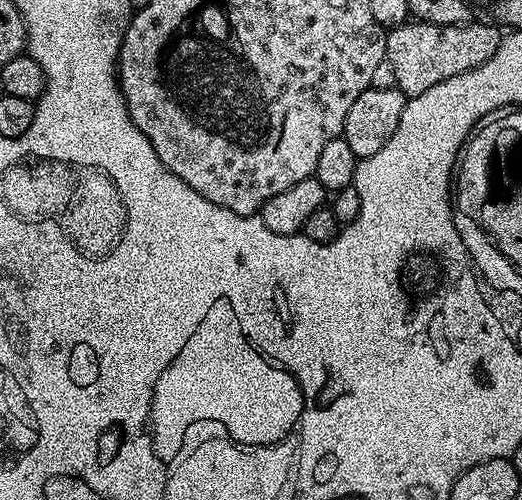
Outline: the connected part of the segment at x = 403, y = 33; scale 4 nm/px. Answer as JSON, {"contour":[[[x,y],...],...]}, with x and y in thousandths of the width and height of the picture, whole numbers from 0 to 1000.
{"contour":[[[778,40],[751,54],[738,70],[738,124],[741,140],[745,132],[753,146],[751,162],[761,178],[778,192],[808,188],[818,184],[818,176],[833,176],[833,168],[849,168],[849,160],[864,160],[864,152],[879,152],[941,120],[964,68],[950,50],[931,44],[900,40],[887,48],[851,52]]]}

